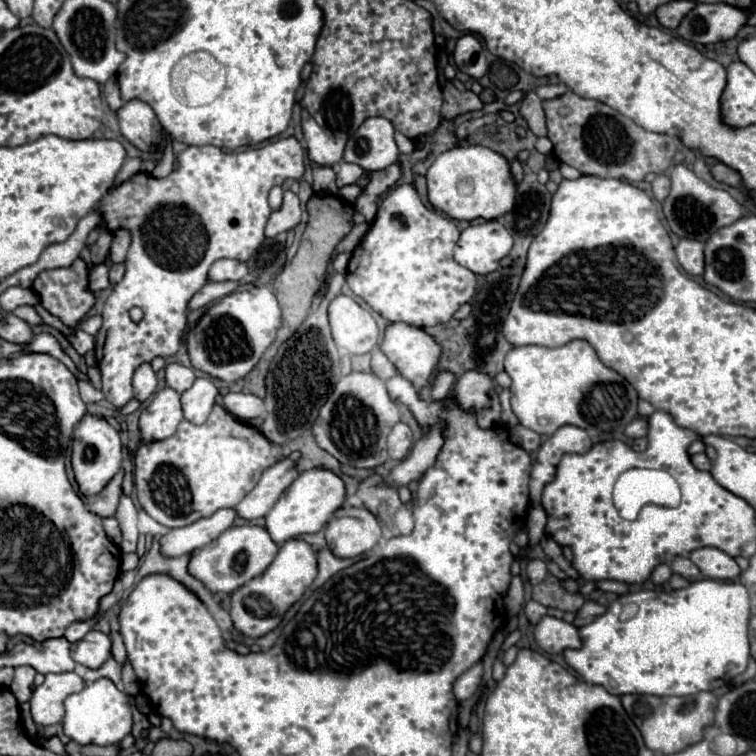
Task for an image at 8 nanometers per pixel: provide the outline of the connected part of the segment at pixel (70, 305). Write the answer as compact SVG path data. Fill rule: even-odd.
M76 259L68 269L42 271L34 281L34 291L38 291L40 303L52 315L76 327L94 305L94 293L88 289L86 281L88 267L82 259Z

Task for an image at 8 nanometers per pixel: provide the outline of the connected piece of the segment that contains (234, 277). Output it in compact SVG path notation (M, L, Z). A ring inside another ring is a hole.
M218 259L208 271L208 279L218 281L218 283L242 281L242 279L246 279L246 275L248 275L248 267L234 259Z

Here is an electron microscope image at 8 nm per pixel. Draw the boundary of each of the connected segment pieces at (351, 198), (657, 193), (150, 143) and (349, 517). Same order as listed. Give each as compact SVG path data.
M348 185L348 187L342 187L338 191L338 195L342 197L342 201L346 201L346 203L354 203L360 193L362 193L362 187L360 185Z
M658 175L654 181L652 181L652 193L658 201L664 201L668 197L668 191L670 191L670 179L666 175Z
M140 99L126 101L116 111L120 133L136 145L140 151L154 149L154 139L164 139L164 129L156 119L156 113L152 107Z
M342 507L326 525L326 541L340 559L358 557L370 551L382 535L378 519L368 509Z

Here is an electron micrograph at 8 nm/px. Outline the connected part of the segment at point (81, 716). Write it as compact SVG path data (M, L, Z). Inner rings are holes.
M98 679L88 683L80 693L68 695L64 701L66 715L64 715L64 733L68 739L76 741L78 745L116 745L132 731L132 709L130 697L116 689L110 679Z

